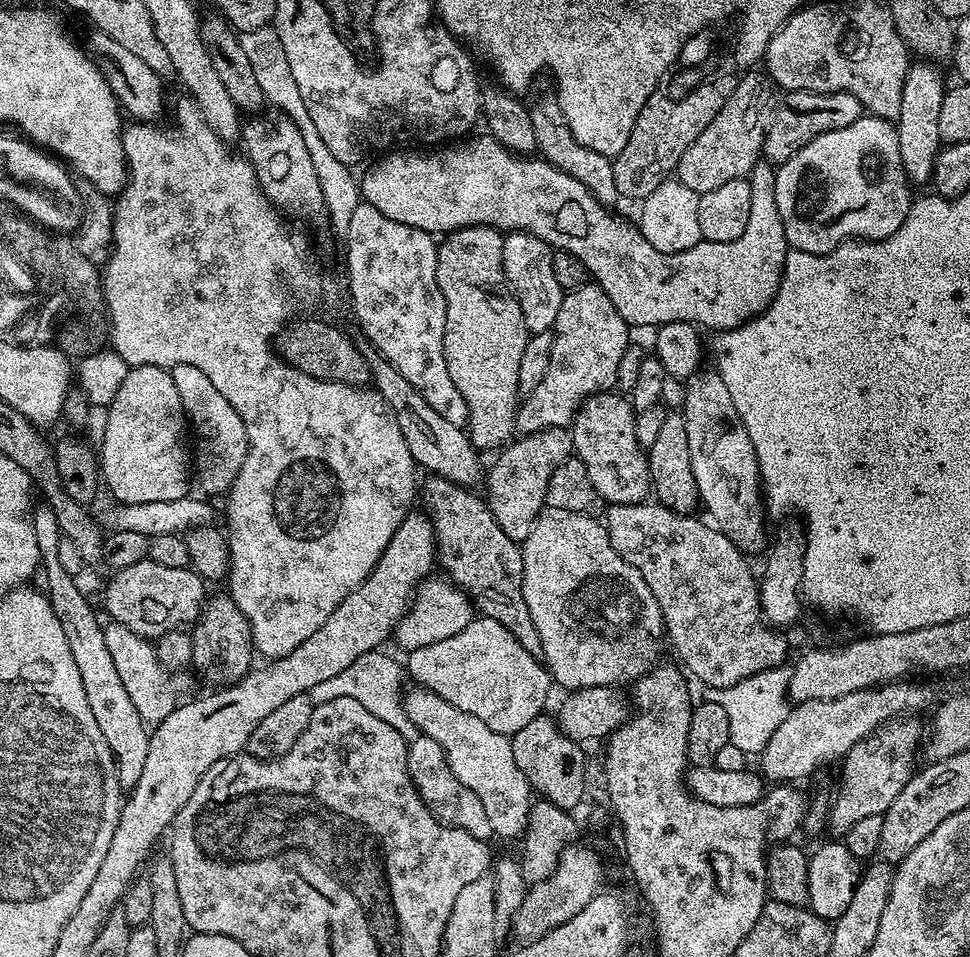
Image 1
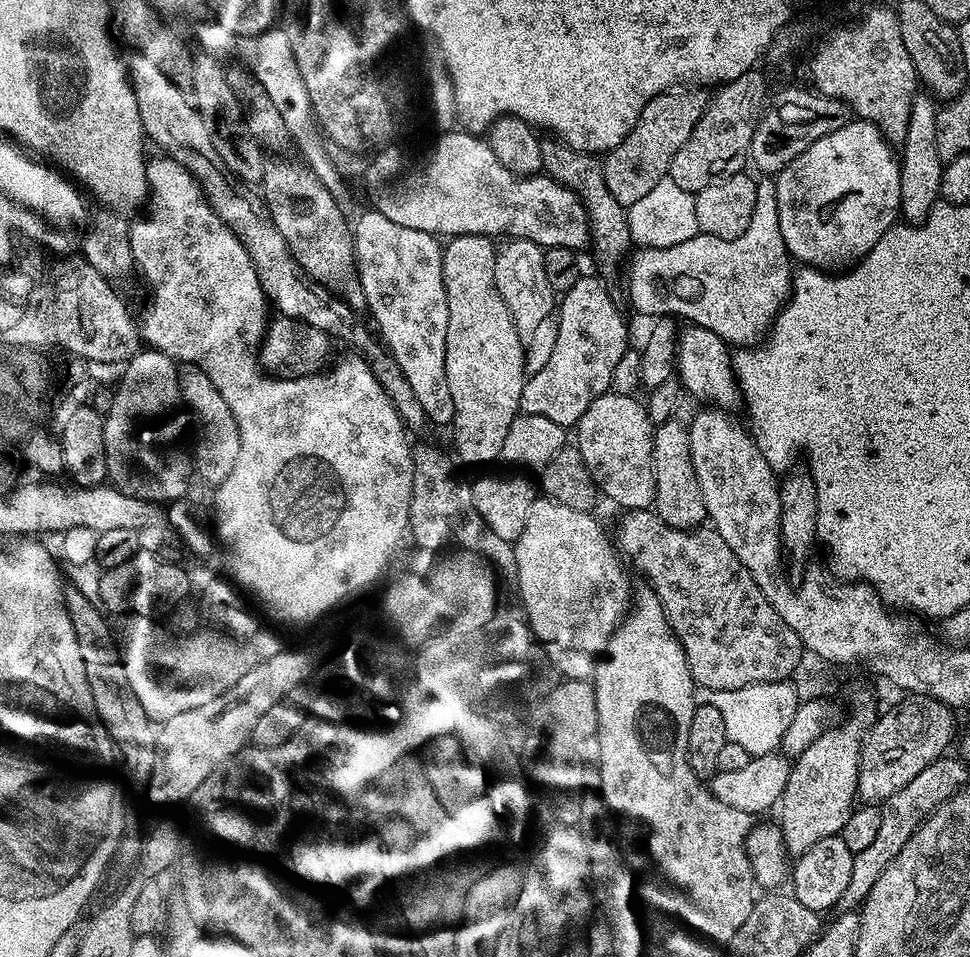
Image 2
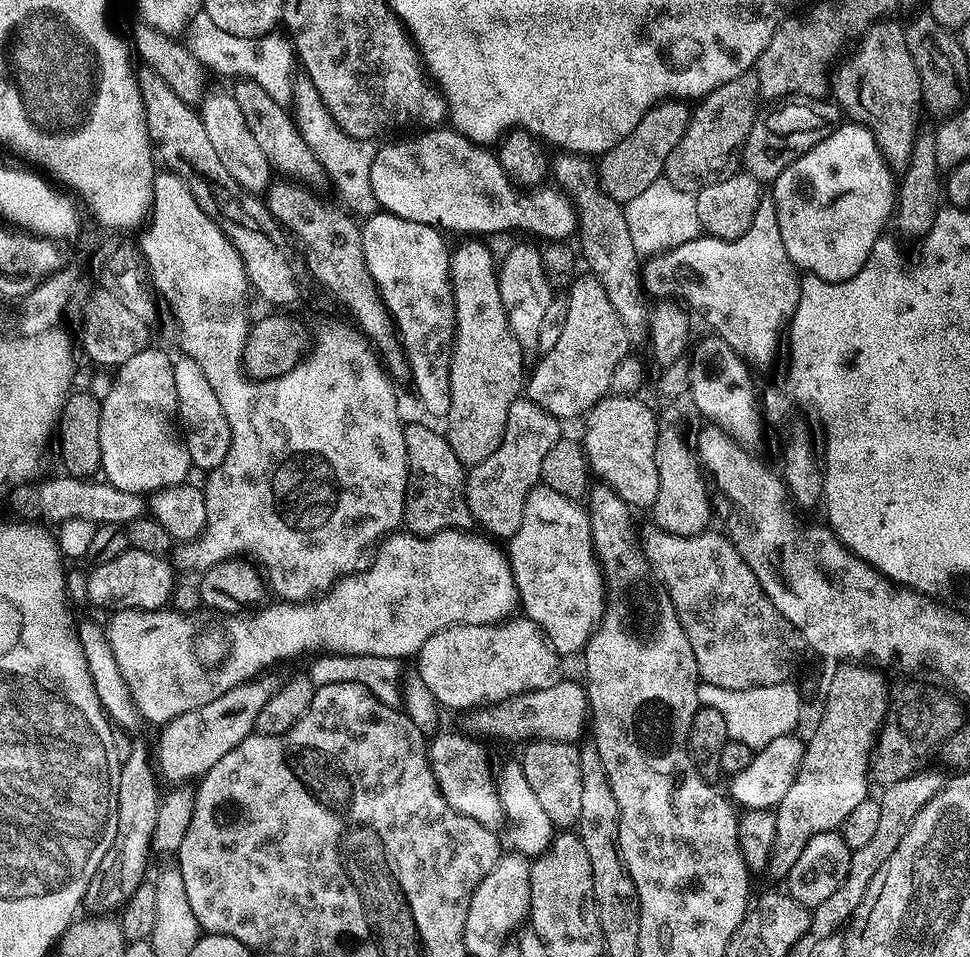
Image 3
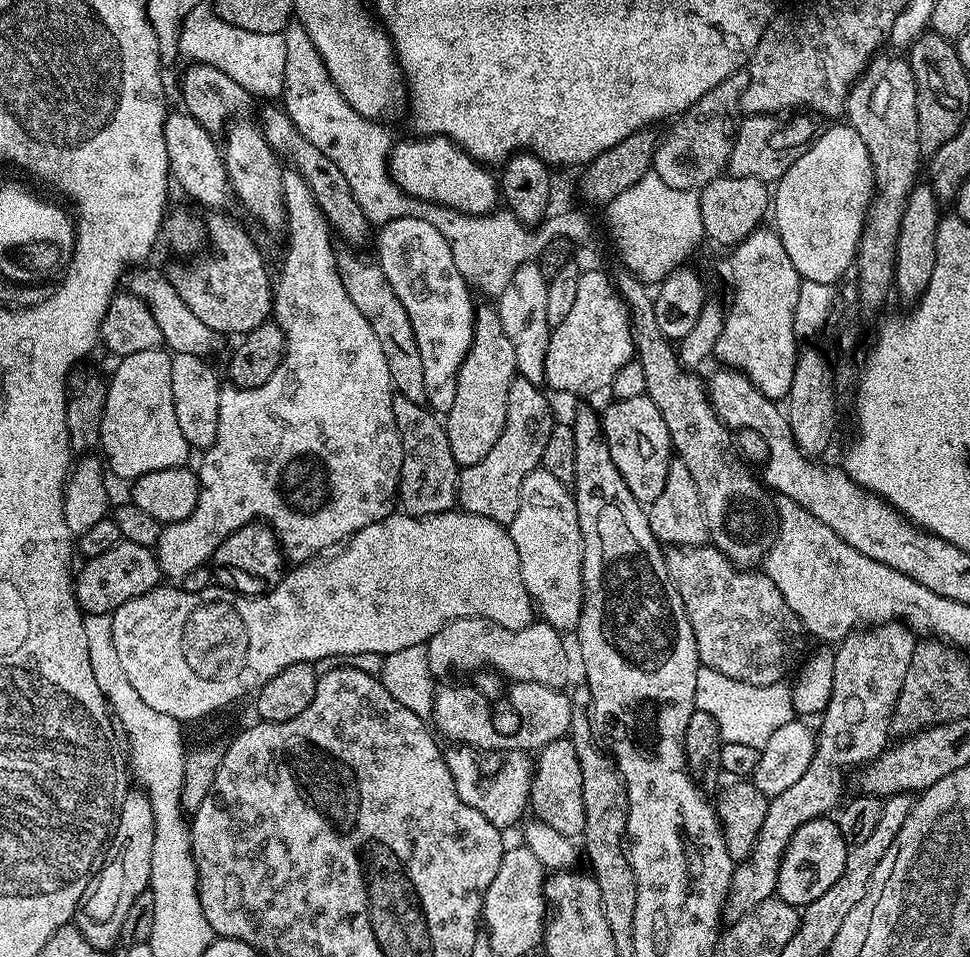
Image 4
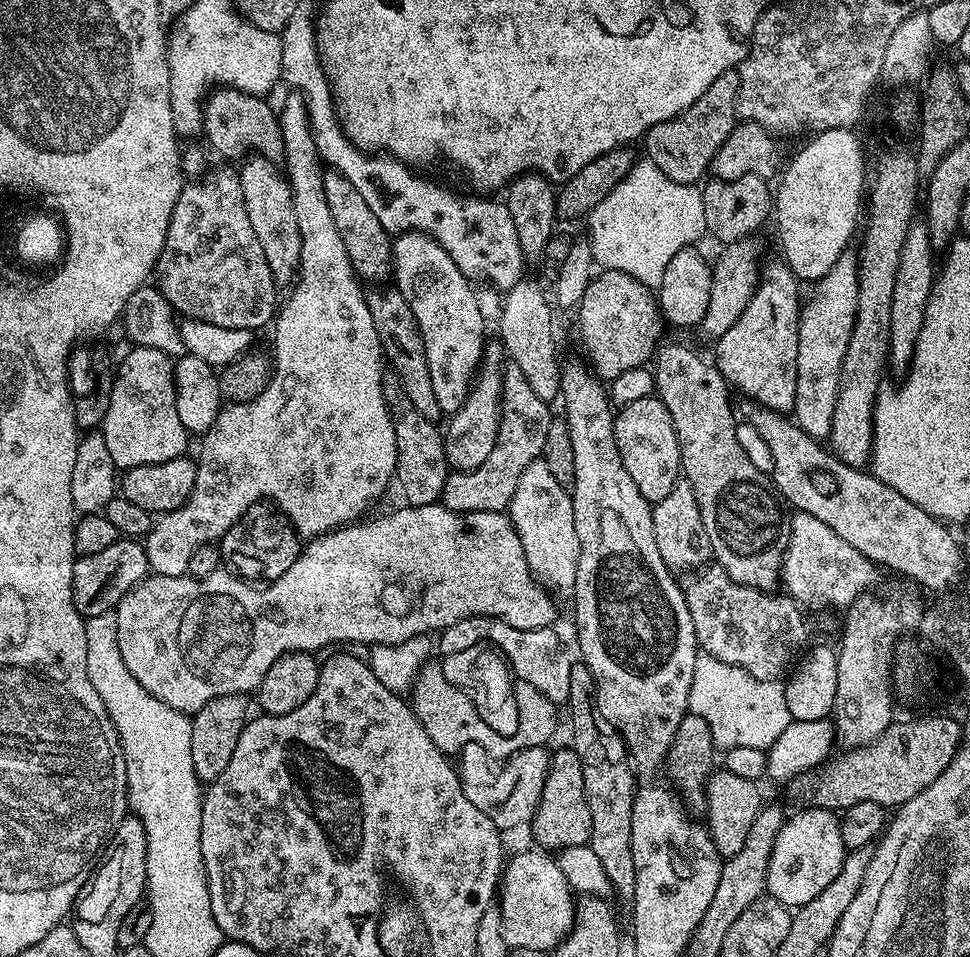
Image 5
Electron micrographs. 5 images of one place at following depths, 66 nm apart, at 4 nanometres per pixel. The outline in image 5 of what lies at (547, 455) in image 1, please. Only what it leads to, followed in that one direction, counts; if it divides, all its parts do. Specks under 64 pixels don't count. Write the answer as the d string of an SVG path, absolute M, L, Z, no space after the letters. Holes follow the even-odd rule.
M511 362L502 368L502 394L500 395L500 425L494 450L490 450L490 458L469 472L453 471L446 478L439 503L452 512L504 512L514 498L514 490L518 490L518 478L522 478L522 470L530 466L530 462L541 459L546 446L546 434L554 419L548 413L549 401L538 398L530 382L526 382L526 374Z

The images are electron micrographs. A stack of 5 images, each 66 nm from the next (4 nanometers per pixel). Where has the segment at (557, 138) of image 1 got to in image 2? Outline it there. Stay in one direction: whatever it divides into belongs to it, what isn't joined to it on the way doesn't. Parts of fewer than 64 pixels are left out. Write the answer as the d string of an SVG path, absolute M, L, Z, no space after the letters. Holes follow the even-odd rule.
M556 138L541 139L540 145L542 162L547 175L562 186L566 186L574 195L579 196L584 204L584 212L588 215L590 249L592 248L593 254L596 255L597 262L616 264L624 255L627 257L634 248L628 225L628 214L626 208L619 204L618 199L610 194L610 189L606 186L603 163L593 153L580 152Z

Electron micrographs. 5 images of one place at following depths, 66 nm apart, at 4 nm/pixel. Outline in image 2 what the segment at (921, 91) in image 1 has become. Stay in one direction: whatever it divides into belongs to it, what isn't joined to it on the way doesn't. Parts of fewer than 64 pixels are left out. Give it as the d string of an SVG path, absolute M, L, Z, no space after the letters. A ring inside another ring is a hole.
M918 94L910 106L910 126L902 145L900 161L900 216L907 223L922 224L932 207L940 200L945 161L938 154L936 114L938 104L931 95Z

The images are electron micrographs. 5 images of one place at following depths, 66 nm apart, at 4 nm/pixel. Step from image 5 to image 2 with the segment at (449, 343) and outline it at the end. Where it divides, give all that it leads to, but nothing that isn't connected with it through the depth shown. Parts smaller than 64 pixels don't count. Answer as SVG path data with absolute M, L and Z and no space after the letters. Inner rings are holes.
M367 211L354 220L356 269L363 286L364 301L367 307L372 307L379 337L402 368L402 374L406 374L406 382L410 382L410 390L414 390L425 417L436 424L451 425L454 398L450 398L450 386L446 382L446 336L450 310L444 285L444 250L441 241L436 241L439 239L433 233L399 225L381 212Z

